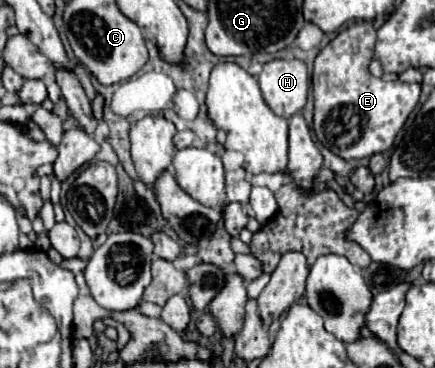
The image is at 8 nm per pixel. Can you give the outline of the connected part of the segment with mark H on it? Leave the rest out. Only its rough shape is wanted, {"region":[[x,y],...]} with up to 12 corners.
{"region":[[272,59],[258,83],[284,119],[306,105],[304,61]]}

